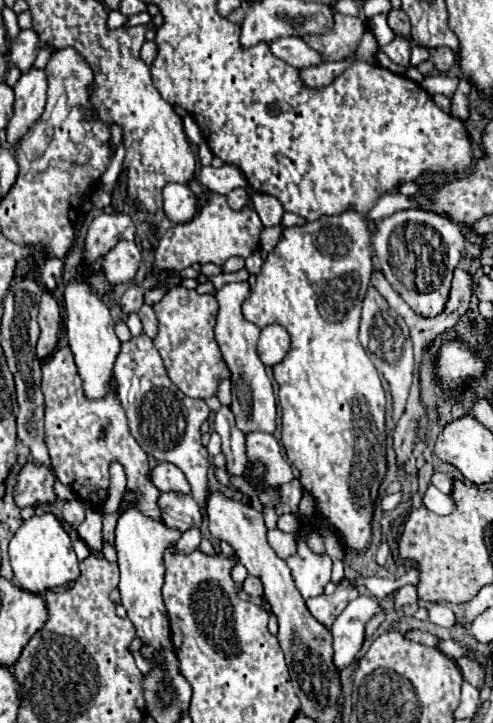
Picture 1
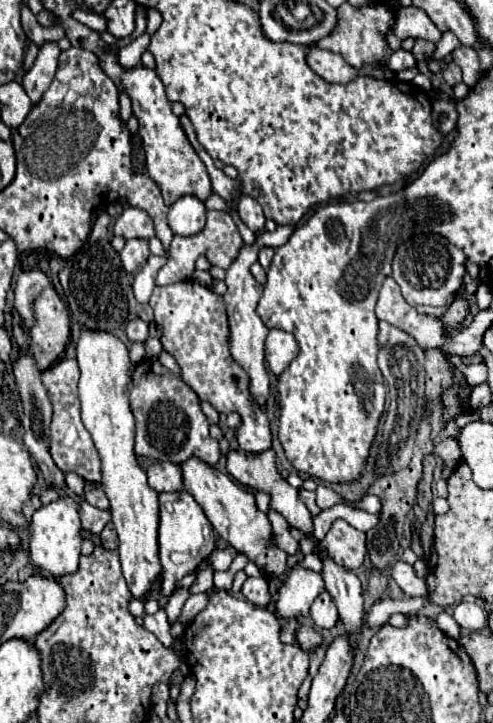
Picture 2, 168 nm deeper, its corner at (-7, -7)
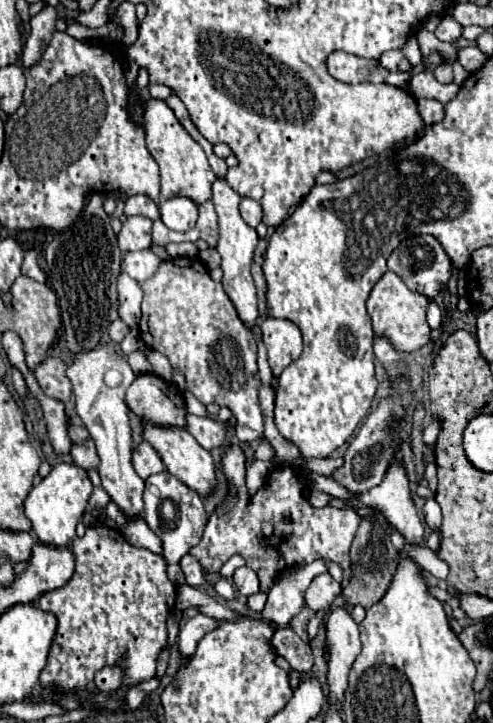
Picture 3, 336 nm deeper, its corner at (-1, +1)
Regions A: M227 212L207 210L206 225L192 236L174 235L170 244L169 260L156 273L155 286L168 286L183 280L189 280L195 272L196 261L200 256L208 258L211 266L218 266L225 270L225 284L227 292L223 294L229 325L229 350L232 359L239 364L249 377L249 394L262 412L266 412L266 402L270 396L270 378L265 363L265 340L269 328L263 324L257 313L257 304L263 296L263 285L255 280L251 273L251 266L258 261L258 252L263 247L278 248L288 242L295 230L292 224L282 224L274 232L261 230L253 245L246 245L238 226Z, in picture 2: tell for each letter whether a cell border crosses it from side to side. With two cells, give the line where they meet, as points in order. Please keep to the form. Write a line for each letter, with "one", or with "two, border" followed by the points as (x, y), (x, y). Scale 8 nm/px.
A: two, border (243, 243), (236, 257), (226, 270)

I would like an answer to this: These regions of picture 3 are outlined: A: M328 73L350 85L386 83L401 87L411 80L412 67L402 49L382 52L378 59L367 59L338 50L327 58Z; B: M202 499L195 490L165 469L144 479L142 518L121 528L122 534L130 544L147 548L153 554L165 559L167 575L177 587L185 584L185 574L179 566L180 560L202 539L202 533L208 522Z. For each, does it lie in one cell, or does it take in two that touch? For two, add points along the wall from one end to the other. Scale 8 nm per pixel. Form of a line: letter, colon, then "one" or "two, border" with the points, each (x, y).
A: two, border (378, 59), (377, 61), (390, 71), (410, 72)
B: two, border (140, 519), (161, 540), (163, 556)

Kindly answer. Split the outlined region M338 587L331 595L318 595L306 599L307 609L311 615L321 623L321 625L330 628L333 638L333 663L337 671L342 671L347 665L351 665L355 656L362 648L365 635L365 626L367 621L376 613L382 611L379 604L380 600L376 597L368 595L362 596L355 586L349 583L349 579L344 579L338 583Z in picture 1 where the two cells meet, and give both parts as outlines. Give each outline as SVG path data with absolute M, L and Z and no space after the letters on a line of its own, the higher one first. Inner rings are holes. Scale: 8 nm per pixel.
M344 579L338 583L338 587L331 595L318 595L306 599L307 609L311 615L321 623L321 625L330 628L338 615L353 599L360 596L358 588L349 583L349 579Z
M371 595L357 596L347 604L330 626L333 663L337 671L342 671L353 663L362 648L367 621L383 609L379 603L380 600Z

